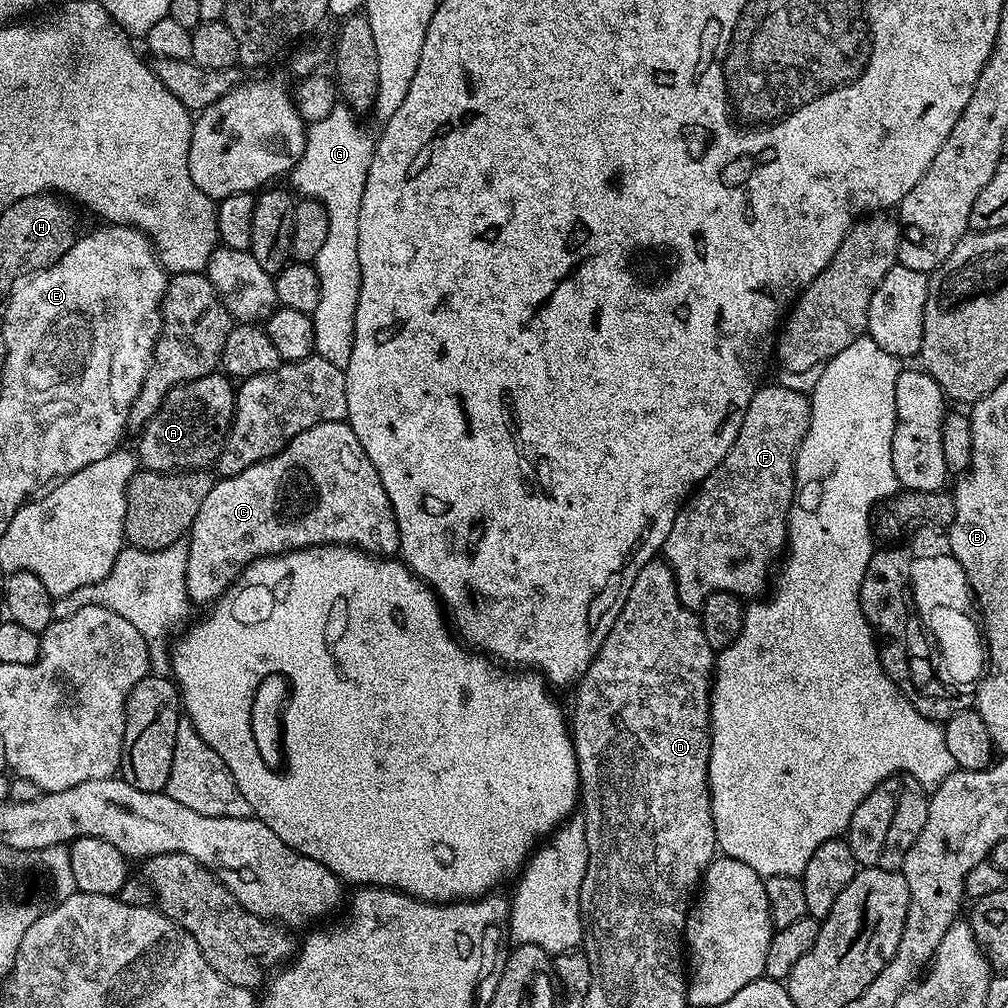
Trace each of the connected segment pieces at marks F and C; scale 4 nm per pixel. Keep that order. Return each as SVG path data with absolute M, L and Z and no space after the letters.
M779 382L767 384L757 388L754 398L750 398L738 438L734 438L726 458L701 484L697 484L696 491L676 511L674 526L670 526L662 556L672 568L678 598L687 608L699 609L704 600L715 592L732 592L741 598L759 597L769 587L774 565L785 551L788 515L794 491L796 452L802 438L806 438L812 405L803 392L784 388Z
M343 420L310 426L310 430L302 430L278 454L242 470L242 474L225 476L213 483L186 537L185 588L189 601L196 606L211 606L250 562L319 544L347 544L381 558L395 557L400 551L398 522L386 486L378 478L374 462L366 458L362 442L358 442L352 427Z

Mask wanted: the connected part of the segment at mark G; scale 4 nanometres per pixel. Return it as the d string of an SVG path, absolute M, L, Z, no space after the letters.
M337 106L318 122L308 124L306 128L306 146L302 150L302 158L292 168L291 187L301 197L319 200L326 210L328 229L326 242L322 250L318 250L314 267L318 274L320 293L318 294L318 310L310 313L314 326L315 355L326 358L326 362L334 362L334 366L345 369L350 362L350 354L354 346L354 310L358 310L358 294L360 293L360 267L358 266L358 210L362 206L362 190L366 190L366 174L370 170L374 136L371 136L359 124L357 113L347 106Z

